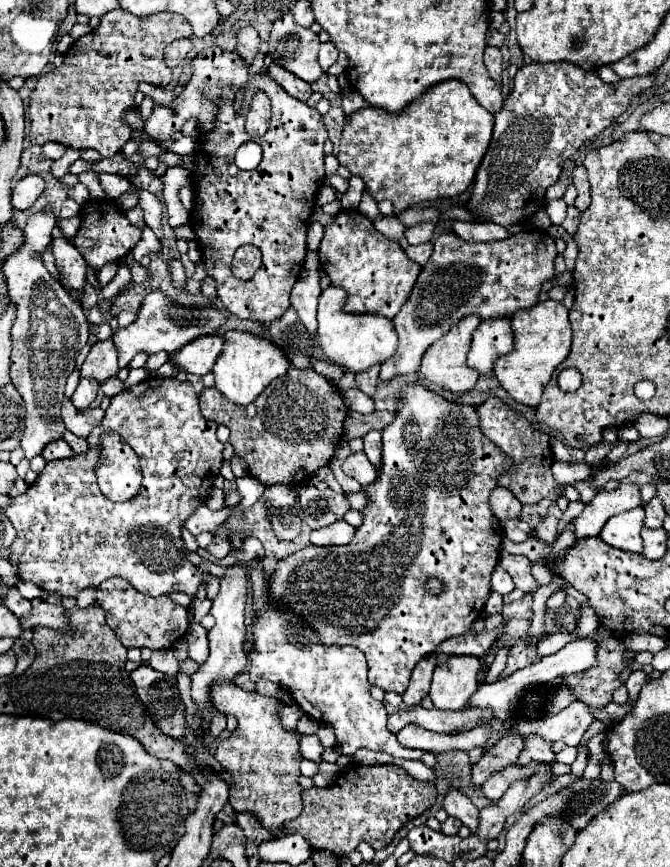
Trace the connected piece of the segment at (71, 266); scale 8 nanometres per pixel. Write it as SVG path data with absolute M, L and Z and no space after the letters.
M58 227L52 231L52 255L56 259L56 267L62 273L60 283L74 289L74 291L84 293L86 261Z

